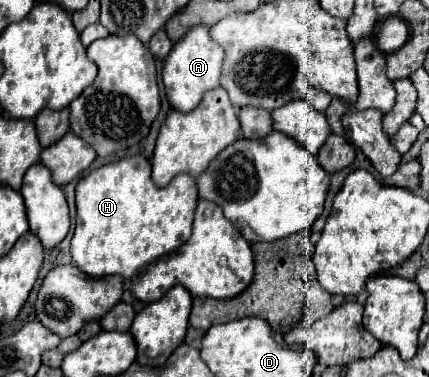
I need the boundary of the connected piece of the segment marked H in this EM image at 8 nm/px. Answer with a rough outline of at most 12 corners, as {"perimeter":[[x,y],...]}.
{"perimeter":[[134,155],[76,185],[72,261],[132,279],[192,235],[198,187]]}

